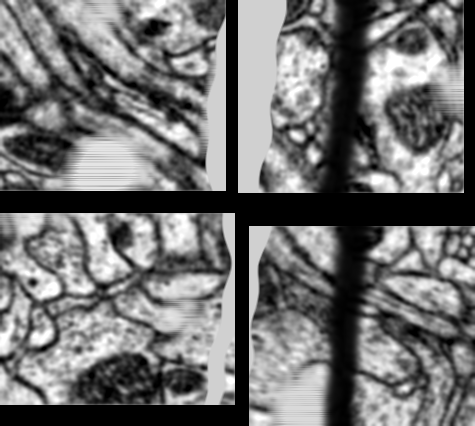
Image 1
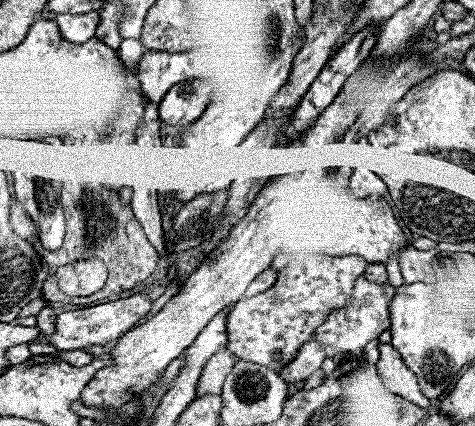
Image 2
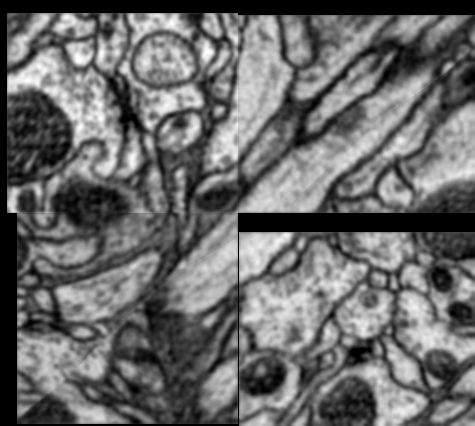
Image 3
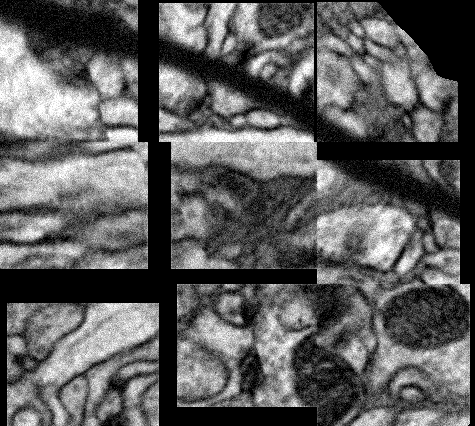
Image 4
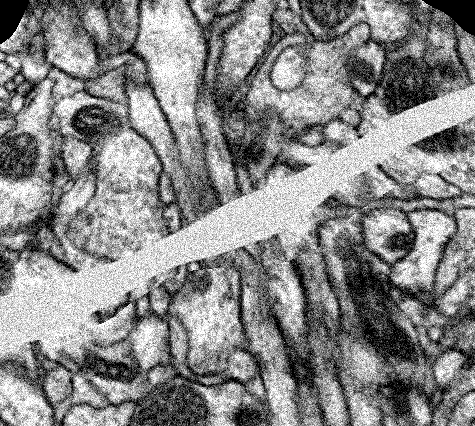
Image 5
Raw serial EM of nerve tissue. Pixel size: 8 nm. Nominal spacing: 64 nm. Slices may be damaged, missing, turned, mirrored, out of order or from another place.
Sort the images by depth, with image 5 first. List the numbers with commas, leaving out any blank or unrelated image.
5, 1, 2, 3, 4

